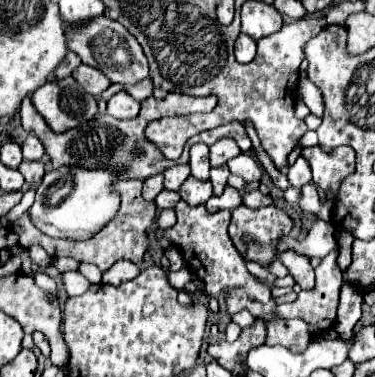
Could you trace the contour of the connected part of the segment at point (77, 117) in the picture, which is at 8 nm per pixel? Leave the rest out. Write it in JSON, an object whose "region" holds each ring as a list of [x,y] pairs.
{"region":[[[73,77],[45,83],[31,95],[31,99],[39,115],[55,133],[79,127],[79,123],[91,121],[97,113],[95,97],[83,91]]]}

